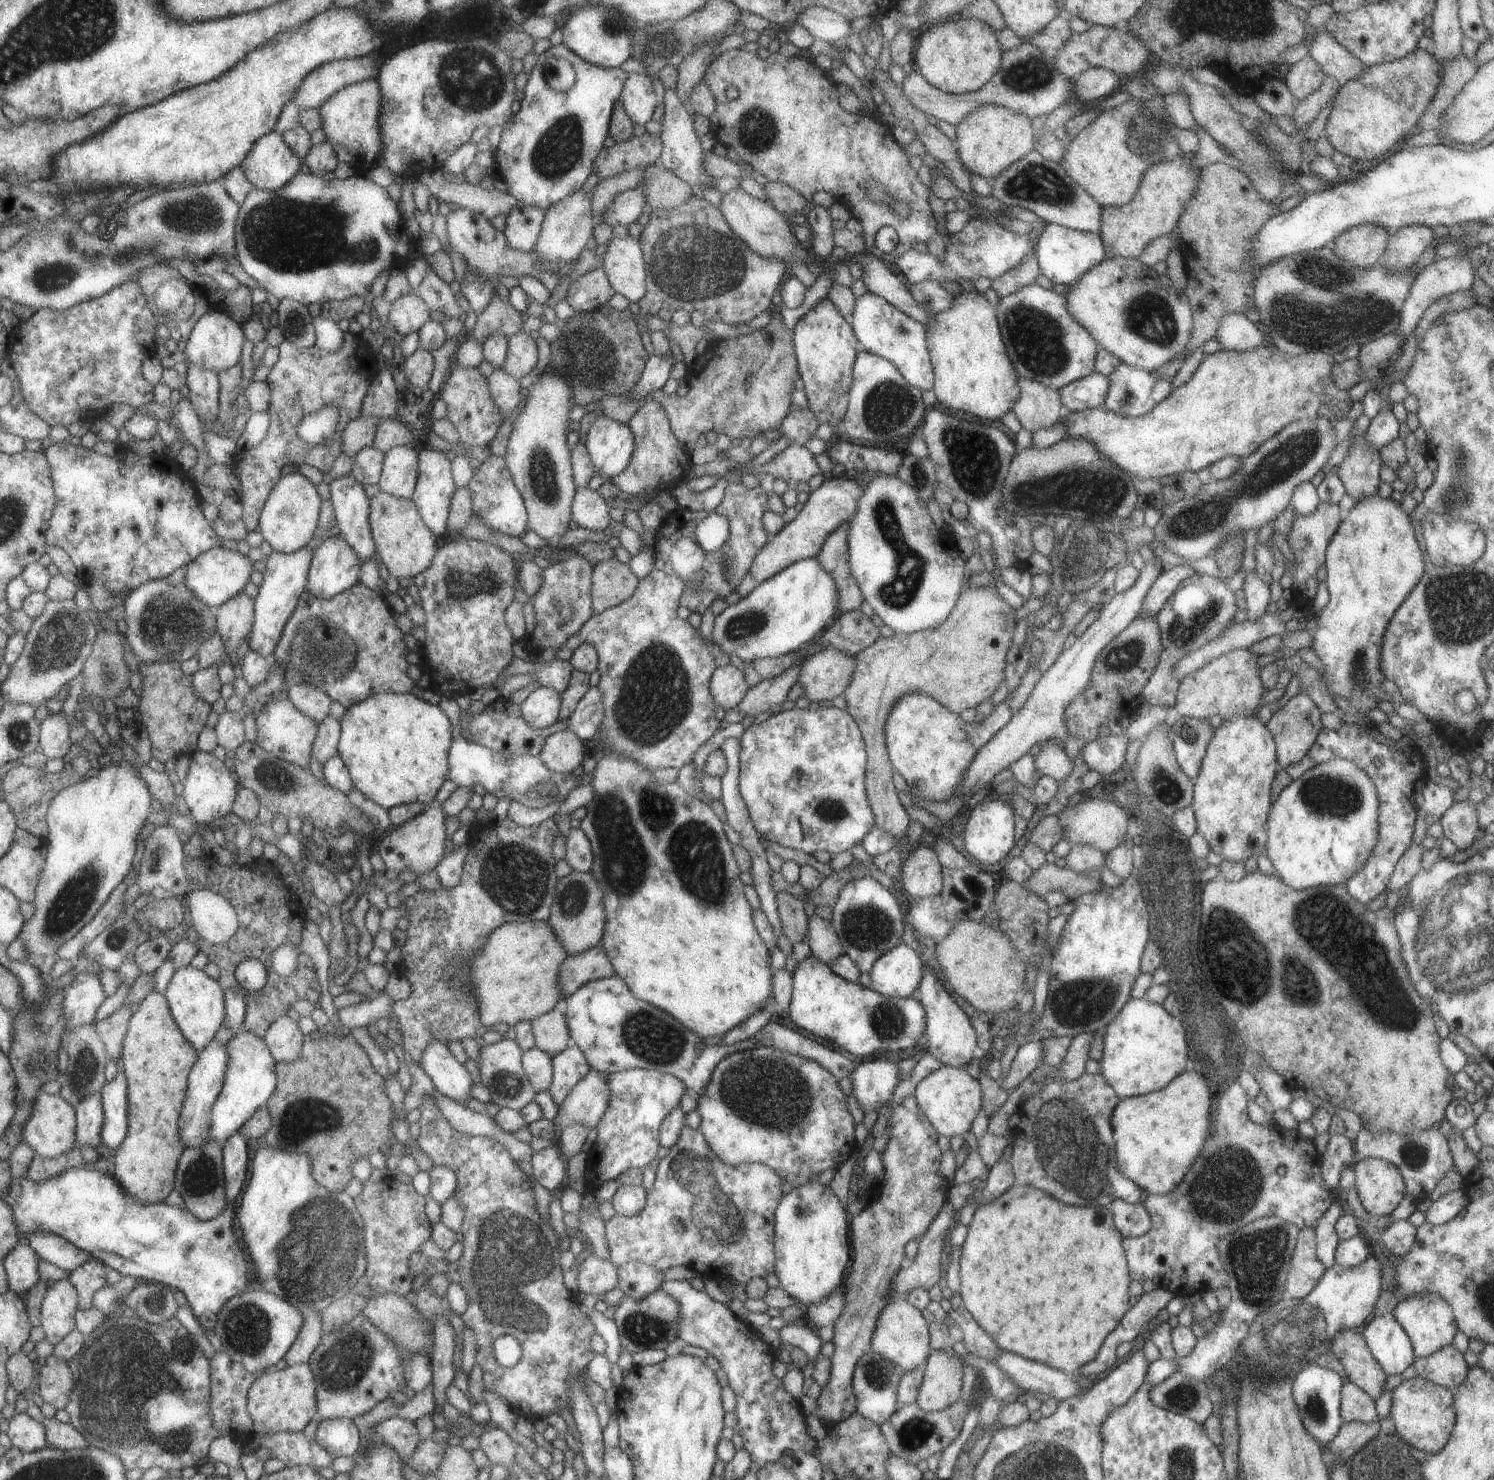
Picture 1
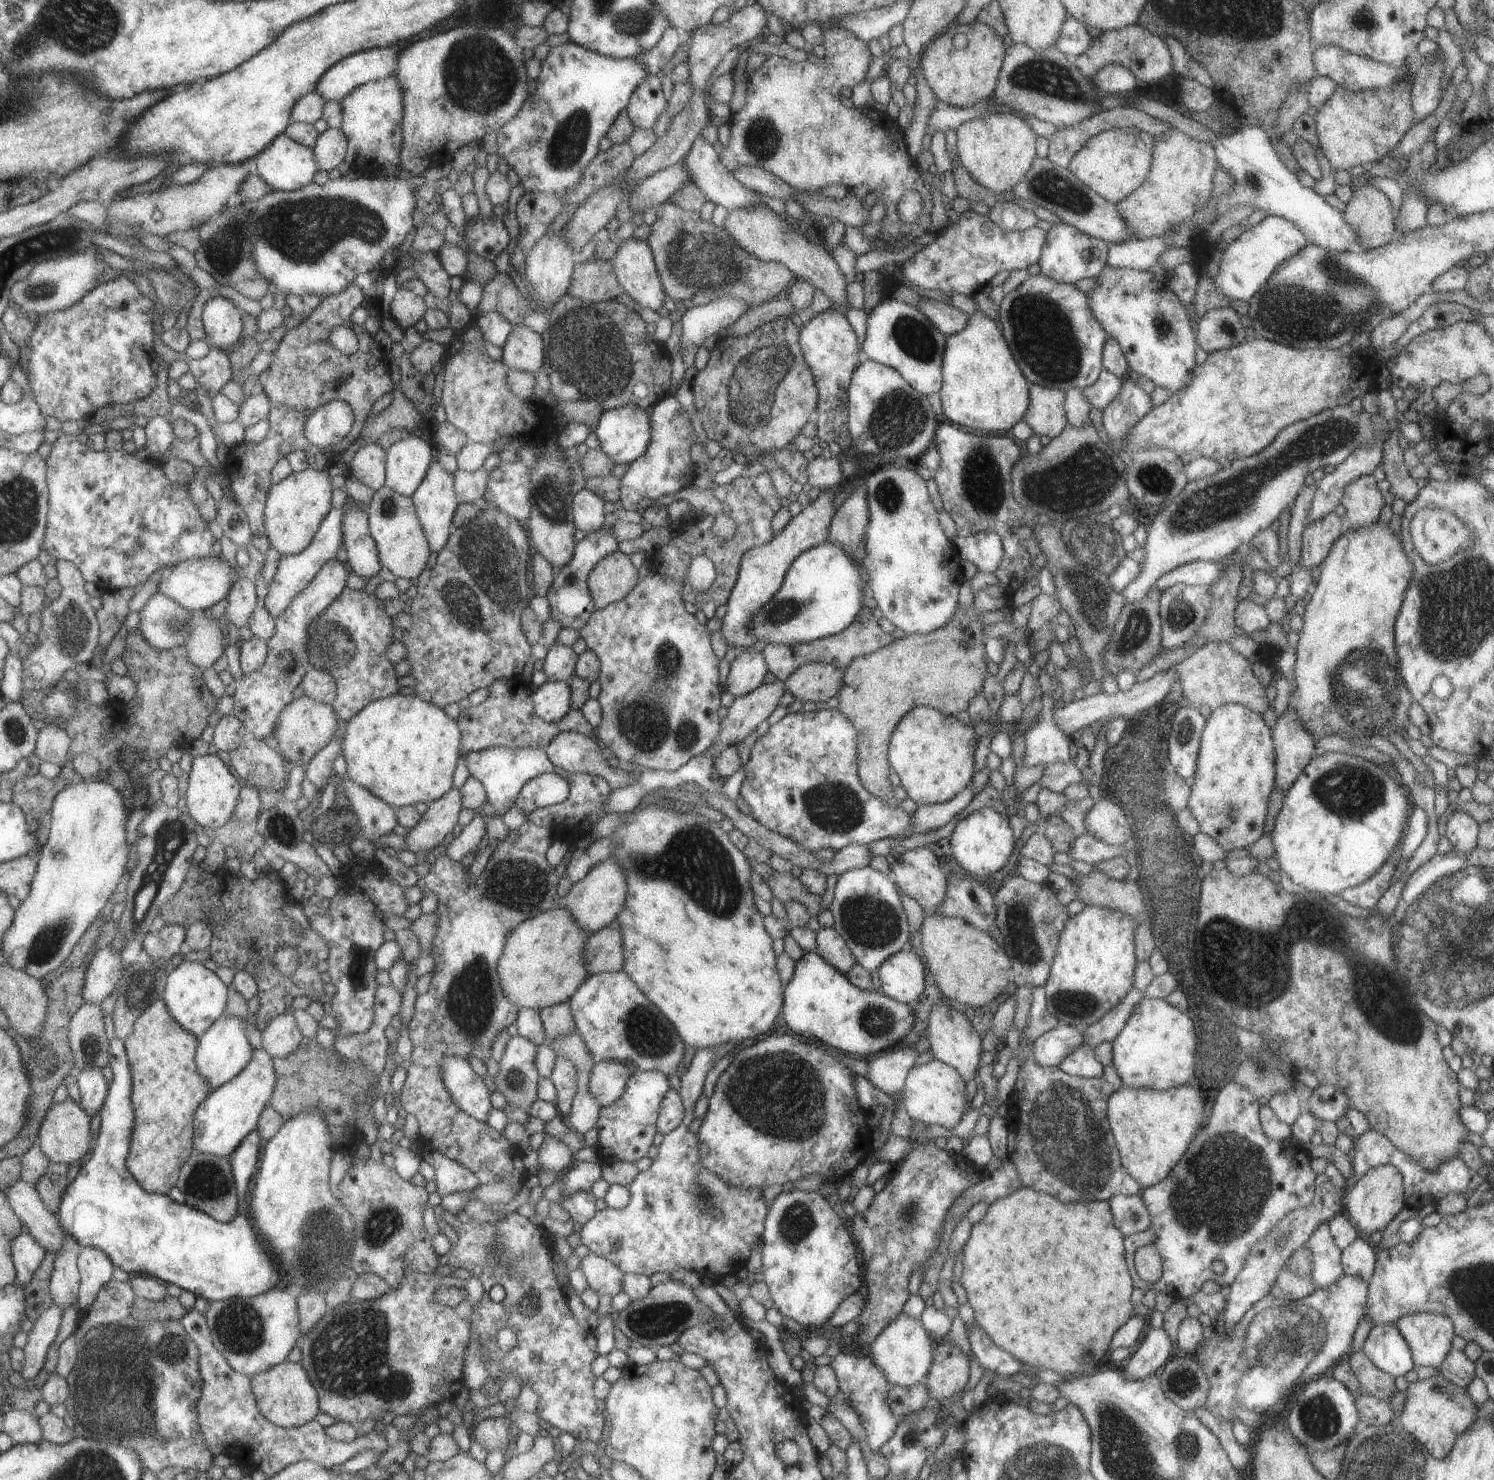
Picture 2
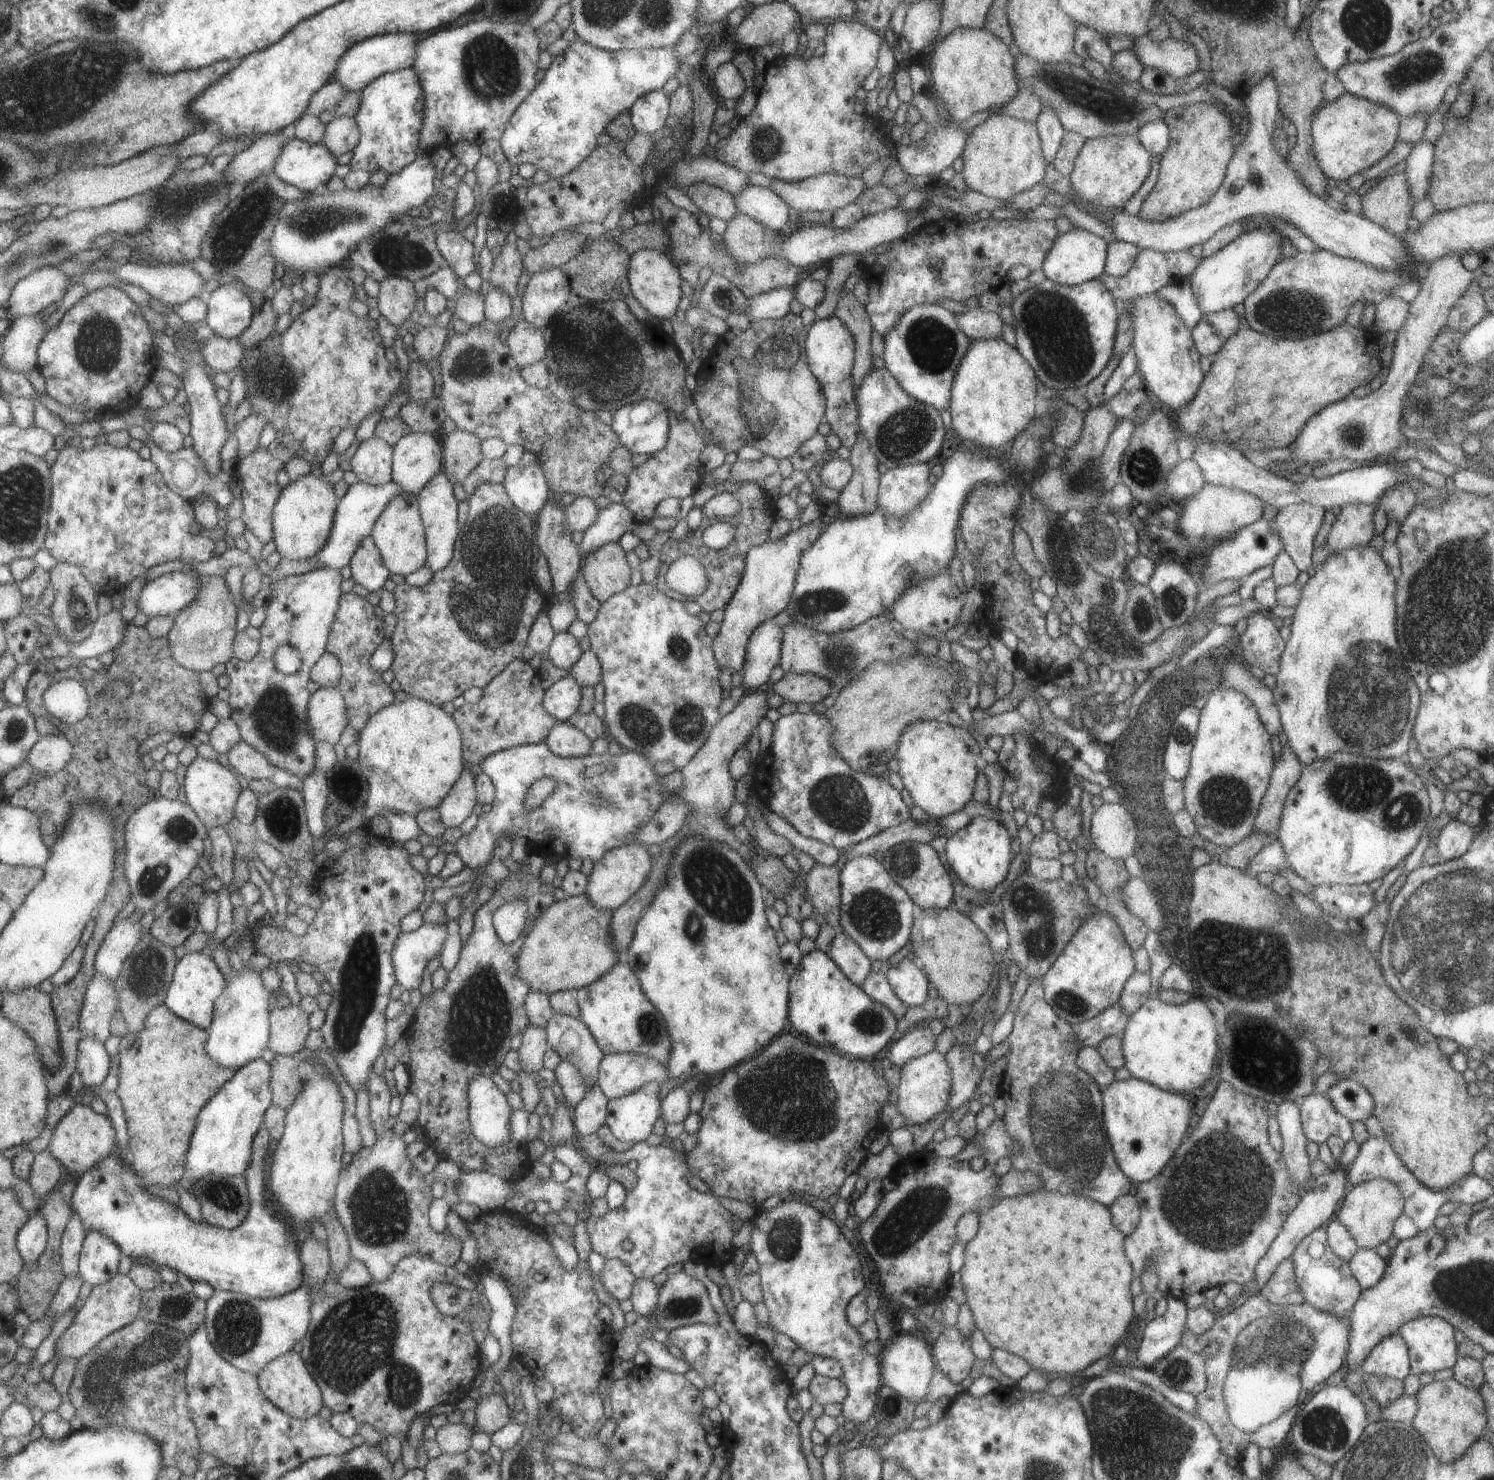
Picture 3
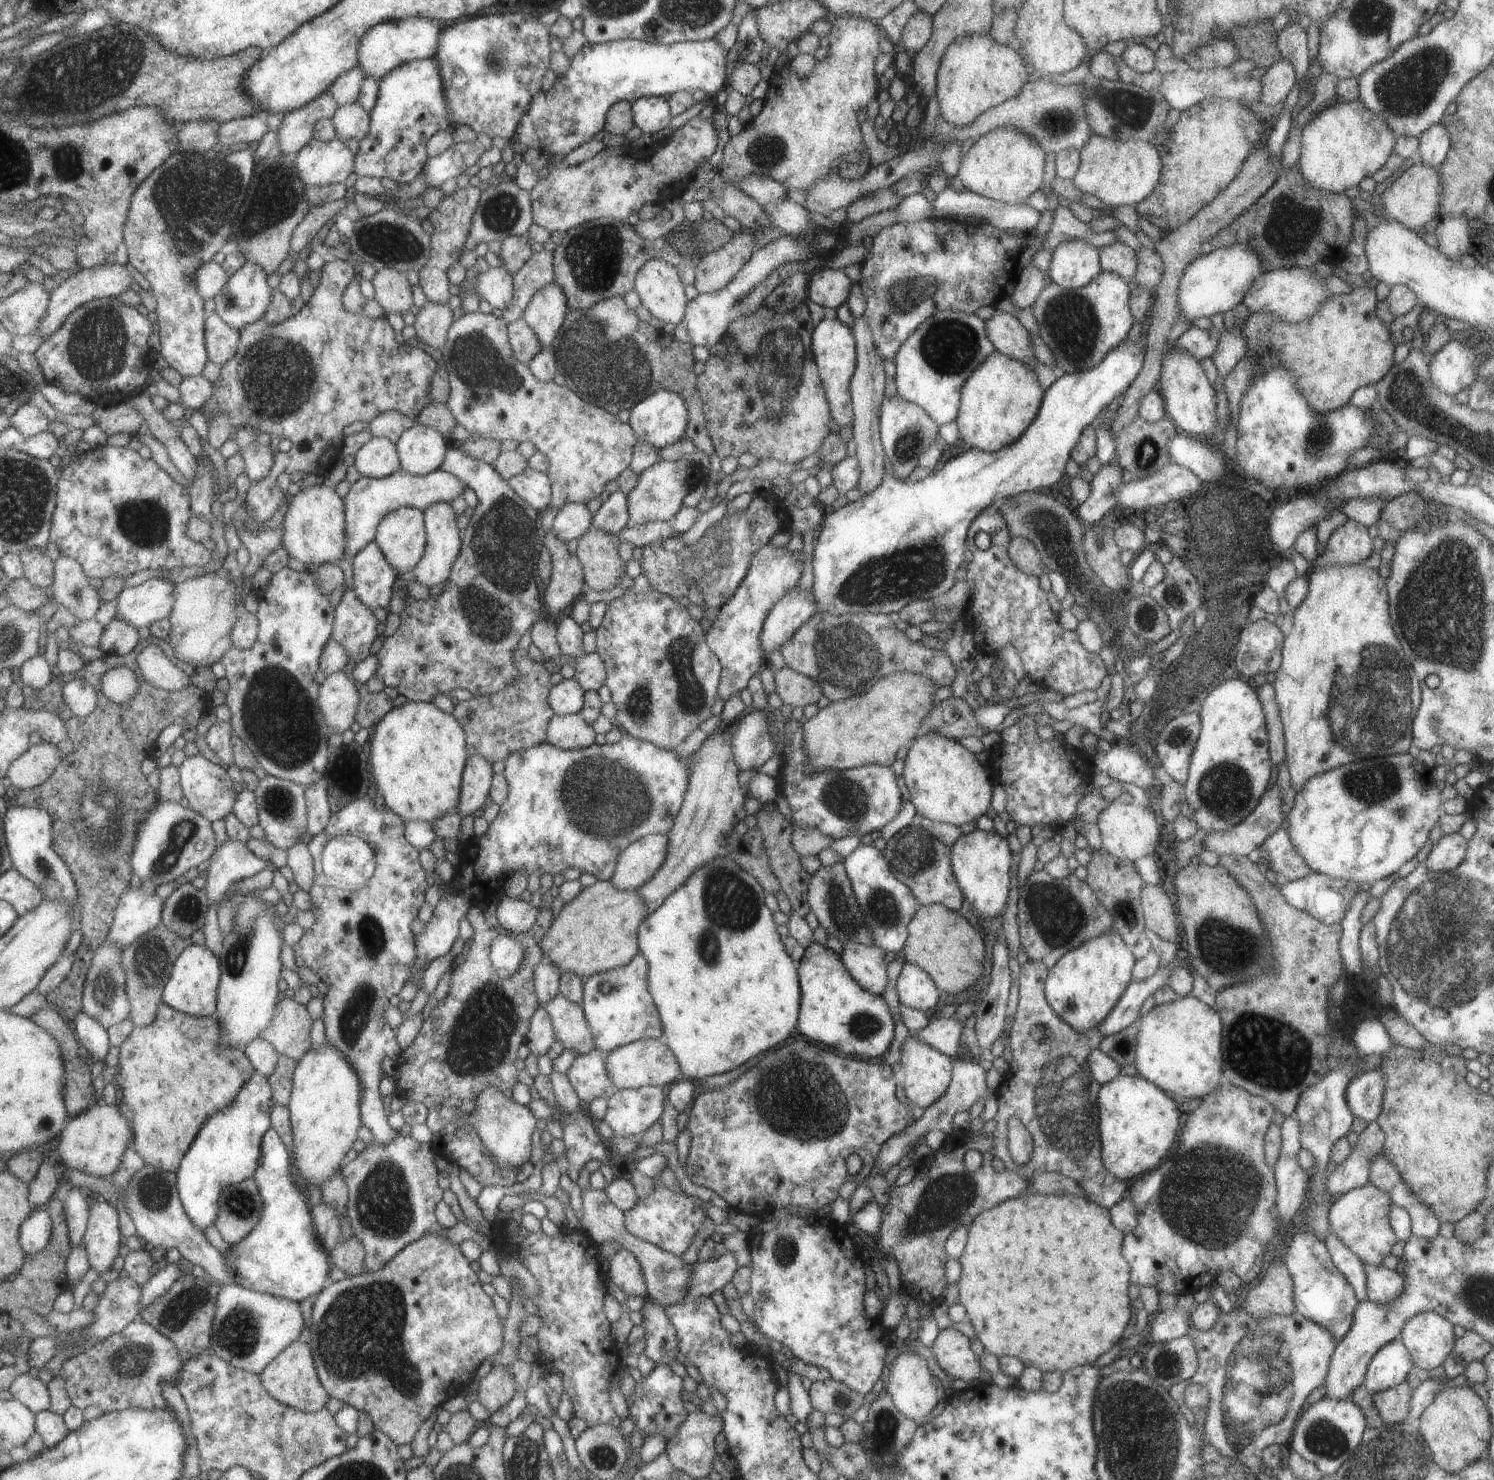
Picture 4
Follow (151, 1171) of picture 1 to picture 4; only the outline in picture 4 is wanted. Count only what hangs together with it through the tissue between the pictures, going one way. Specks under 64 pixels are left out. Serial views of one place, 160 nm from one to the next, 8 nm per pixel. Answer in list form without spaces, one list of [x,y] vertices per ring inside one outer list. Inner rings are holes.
[[[162,1003],[159,1006],[158,1014],[155,1022],[147,1027],[136,1026],[134,1030],[127,1036],[127,1040],[123,1042],[120,1048],[120,1060],[118,1062],[120,1071],[114,1076],[114,1087],[116,1088],[116,1106],[134,1123],[135,1140],[133,1150],[138,1153],[144,1160],[145,1164],[155,1166],[166,1172],[178,1173],[182,1166],[183,1160],[186,1158],[187,1152],[191,1149],[199,1132],[201,1132],[206,1122],[213,1118],[215,1114],[219,1114],[219,1110],[225,1110],[227,1106],[233,1106],[239,1098],[243,1086],[245,1086],[256,1072],[253,1062],[249,1060],[246,1052],[239,1048],[230,1048],[222,1042],[222,1024],[219,1023],[219,1018],[214,1016],[194,1016],[189,1015],[179,1010],[175,1010],[173,1006]]]

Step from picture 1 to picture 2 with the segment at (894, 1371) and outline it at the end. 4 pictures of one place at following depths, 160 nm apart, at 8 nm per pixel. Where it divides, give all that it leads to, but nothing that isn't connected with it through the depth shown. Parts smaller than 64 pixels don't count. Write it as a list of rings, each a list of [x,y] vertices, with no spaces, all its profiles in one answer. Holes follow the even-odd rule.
[[[838,1352],[829,1364],[838,1380],[838,1390],[845,1394],[850,1407],[857,1413],[869,1443],[869,1446],[878,1451],[879,1447],[893,1434],[896,1429],[898,1419],[890,1411],[886,1398],[889,1383],[884,1377],[883,1372],[868,1356],[845,1354]]]

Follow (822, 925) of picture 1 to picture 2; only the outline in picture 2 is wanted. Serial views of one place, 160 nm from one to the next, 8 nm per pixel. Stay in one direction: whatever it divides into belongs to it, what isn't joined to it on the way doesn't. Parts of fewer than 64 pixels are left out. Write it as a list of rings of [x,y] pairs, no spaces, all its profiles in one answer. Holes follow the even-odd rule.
[[[819,927],[815,933],[815,942],[815,953],[841,974],[845,975],[855,964],[851,951],[833,927]]]

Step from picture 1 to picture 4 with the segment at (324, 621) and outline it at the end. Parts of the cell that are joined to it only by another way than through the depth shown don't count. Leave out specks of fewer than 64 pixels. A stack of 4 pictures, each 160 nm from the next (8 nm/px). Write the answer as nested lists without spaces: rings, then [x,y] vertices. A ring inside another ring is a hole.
[[[354,589],[346,590],[335,612],[332,638],[347,650],[350,662],[344,672],[353,677],[355,664],[371,655],[371,648],[380,638],[377,632],[379,620],[371,608],[359,599]],[[358,682],[361,692],[361,704],[359,704],[357,720],[361,728],[375,729],[379,722],[383,721],[393,708],[393,700],[385,692],[373,693],[367,684]]]

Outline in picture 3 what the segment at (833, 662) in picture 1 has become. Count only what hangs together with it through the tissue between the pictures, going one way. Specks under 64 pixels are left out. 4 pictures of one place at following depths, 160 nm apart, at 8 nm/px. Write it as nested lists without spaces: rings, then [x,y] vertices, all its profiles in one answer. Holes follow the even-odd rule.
[[[783,673],[782,677],[770,685],[773,693],[787,702],[821,702],[831,695],[831,683],[823,677],[811,673]]]

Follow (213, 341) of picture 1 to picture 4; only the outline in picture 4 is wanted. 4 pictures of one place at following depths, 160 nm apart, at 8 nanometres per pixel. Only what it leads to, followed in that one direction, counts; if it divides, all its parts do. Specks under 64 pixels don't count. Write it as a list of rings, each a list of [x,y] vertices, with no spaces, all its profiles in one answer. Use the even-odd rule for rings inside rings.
[[[247,261],[239,272],[231,275],[227,286],[215,296],[215,311],[225,322],[241,331],[243,326],[254,324],[265,318],[265,314],[274,301],[276,283],[274,277],[267,274],[267,270],[263,266],[259,266],[257,262]]]

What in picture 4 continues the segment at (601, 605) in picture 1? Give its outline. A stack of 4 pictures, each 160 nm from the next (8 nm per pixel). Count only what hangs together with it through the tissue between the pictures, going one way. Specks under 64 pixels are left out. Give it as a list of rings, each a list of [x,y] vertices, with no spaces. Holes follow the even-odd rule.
[[[587,528],[577,540],[576,558],[582,570],[585,587],[591,590],[612,590],[619,585],[619,577],[625,573],[626,564],[619,557],[619,539],[595,528]]]

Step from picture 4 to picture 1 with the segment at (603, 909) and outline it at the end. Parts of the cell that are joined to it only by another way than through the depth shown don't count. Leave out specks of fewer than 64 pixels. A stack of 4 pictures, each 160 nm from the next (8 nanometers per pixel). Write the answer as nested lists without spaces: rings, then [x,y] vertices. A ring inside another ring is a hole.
[[[538,920],[522,923],[503,923],[496,928],[486,940],[485,949],[478,956],[467,955],[466,966],[470,967],[475,983],[475,994],[481,1003],[481,1016],[486,1027],[493,1028],[499,1023],[514,1026],[516,1022],[529,1021],[545,1014],[553,1008],[561,1006],[562,992],[557,982],[559,966],[567,954],[562,944],[559,944],[551,926]]]

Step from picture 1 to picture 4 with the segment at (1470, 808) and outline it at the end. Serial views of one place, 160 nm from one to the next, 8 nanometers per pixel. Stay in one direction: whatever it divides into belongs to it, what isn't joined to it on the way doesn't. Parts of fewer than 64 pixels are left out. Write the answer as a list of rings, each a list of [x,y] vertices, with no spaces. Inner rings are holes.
[[[1459,832],[1445,834],[1432,846],[1424,866],[1427,870],[1439,872],[1453,870],[1463,861],[1466,847],[1467,841]]]

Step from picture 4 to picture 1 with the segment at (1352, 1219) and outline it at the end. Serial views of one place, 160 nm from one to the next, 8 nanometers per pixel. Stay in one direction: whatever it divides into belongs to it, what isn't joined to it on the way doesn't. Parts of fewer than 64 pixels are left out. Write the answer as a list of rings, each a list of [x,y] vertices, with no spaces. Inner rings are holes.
[[[1364,1158],[1353,1164],[1354,1187],[1360,1205],[1373,1217],[1391,1214],[1403,1200],[1405,1185],[1398,1168],[1389,1161]]]

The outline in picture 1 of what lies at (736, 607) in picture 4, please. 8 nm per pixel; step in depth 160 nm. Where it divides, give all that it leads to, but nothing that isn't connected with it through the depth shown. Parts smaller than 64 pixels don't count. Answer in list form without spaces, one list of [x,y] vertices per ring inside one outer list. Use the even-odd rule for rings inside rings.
[[[827,475],[819,487],[808,494],[808,499],[796,517],[769,537],[765,546],[755,555],[751,566],[736,588],[740,598],[746,597],[760,582],[783,570],[786,566],[792,565],[795,561],[815,559],[827,535],[842,523],[847,523],[855,514],[861,494],[862,487],[849,475],[845,478],[843,476],[834,478]]]

